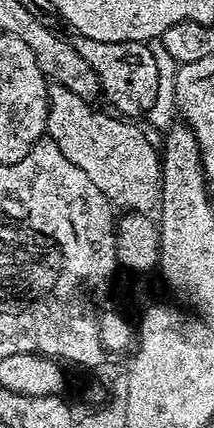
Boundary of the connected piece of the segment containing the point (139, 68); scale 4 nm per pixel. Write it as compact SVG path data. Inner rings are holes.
M79 37L76 42L80 56L88 60L96 72L101 93L115 106L119 115L138 120L158 102L158 58L144 42L105 42Z

